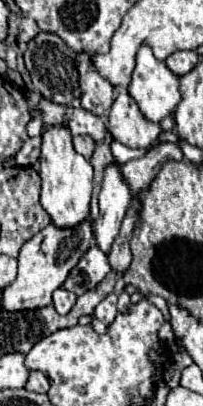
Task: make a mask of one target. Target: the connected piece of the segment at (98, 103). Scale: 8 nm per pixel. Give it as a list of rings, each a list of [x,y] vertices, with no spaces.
[[[81,54],[77,58],[79,64],[79,84],[81,84],[81,106],[95,114],[103,116],[113,104],[113,86],[89,64],[89,54]]]

